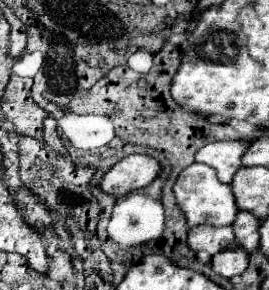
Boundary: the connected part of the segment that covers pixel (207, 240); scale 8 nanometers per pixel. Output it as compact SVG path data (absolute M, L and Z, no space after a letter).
M197 226L189 230L189 246L191 250L199 252L205 250L209 254L217 254L235 244L233 228L231 226Z

